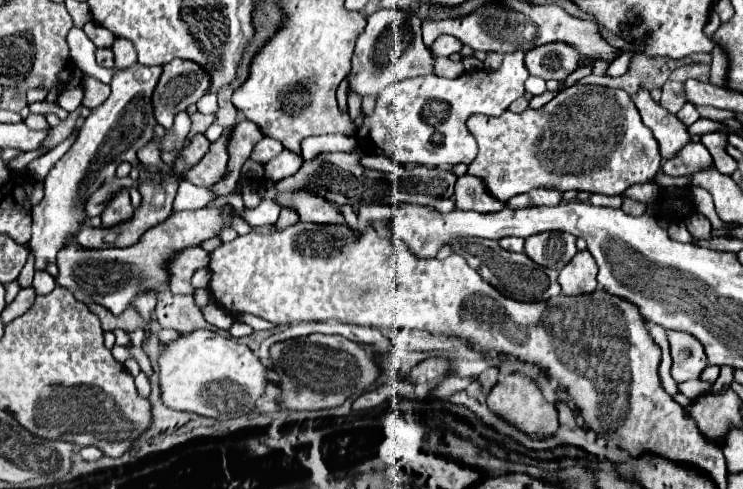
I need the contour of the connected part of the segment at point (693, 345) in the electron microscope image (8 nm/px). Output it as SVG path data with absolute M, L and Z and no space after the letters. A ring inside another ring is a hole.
M666 330L668 342L670 342L670 354L672 358L682 358L672 370L672 376L676 382L684 382L688 378L698 378L706 366L704 348L698 344L698 340L692 334L678 332L678 330Z

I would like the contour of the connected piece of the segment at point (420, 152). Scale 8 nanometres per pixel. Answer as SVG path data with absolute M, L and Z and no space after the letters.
M512 52L504 56L504 62L498 70L488 72L488 70L474 70L474 72L464 72L462 76L448 80L448 78L438 78L434 74L430 76L420 76L420 78L410 78L404 82L394 84L392 88L386 88L380 98L376 100L376 108L372 116L364 118L364 124L356 130L356 142L360 150L366 154L382 154L392 158L396 164L418 164L418 166L454 166L454 164L470 164L474 156L478 154L478 146L474 136L466 128L466 120L472 114L484 114L484 116L500 116L506 112L506 108L524 94L524 80L528 78L528 70L524 66L524 52Z

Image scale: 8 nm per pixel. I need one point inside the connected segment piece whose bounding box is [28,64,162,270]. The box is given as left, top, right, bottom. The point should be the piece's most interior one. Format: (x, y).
(114, 131)

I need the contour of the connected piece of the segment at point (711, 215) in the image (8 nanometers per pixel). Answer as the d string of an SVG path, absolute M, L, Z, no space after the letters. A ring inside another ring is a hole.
M692 187L690 191L692 202L694 202L695 208L698 212L710 220L713 229L726 226L726 224L723 223L720 218L718 218L712 196L708 191L700 187Z

